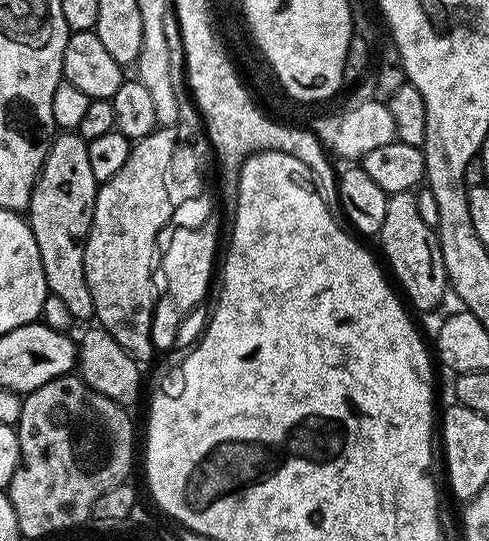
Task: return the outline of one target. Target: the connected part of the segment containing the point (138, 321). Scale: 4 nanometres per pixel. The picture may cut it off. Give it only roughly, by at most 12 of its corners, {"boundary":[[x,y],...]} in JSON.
{"boundary":[[158,127],[97,190],[85,244],[93,317],[155,356],[157,237],[174,206]]}

